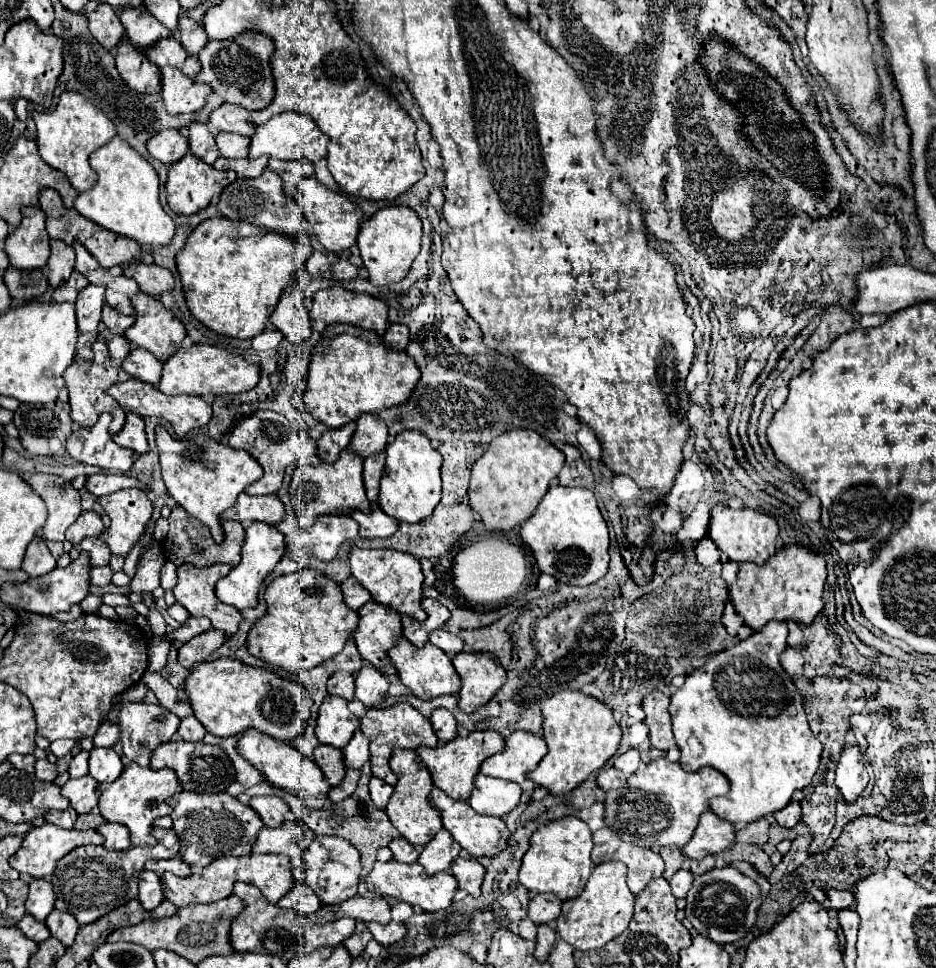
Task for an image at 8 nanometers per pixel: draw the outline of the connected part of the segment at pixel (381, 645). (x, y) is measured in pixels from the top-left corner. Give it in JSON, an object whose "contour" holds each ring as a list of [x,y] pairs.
{"contour":[[[369,600],[359,610],[359,626],[353,634],[353,640],[359,648],[363,660],[375,668],[391,664],[387,650],[393,648],[401,638],[401,616],[375,600]]]}

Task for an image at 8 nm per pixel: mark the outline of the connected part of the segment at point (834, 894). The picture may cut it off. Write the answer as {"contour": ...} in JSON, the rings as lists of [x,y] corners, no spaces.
{"contour":[[[827,888],[825,894],[829,898],[829,906],[835,908],[835,910],[853,908],[853,904],[855,904],[855,896],[851,896],[849,890],[833,890],[833,888]]]}

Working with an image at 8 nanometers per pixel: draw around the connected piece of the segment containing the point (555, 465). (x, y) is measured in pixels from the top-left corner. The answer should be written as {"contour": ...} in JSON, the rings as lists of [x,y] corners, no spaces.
{"contour":[[[513,428],[497,436],[483,456],[473,464],[469,500],[471,508],[481,516],[487,532],[509,532],[523,524],[545,496],[549,482],[557,478],[565,464],[565,454],[551,442],[543,440],[535,430]]]}

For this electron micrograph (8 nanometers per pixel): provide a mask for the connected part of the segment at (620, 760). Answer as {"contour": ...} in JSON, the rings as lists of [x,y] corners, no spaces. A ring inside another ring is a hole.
{"contour":[[[631,748],[631,750],[623,752],[621,756],[615,758],[613,764],[615,764],[615,768],[623,770],[627,776],[633,774],[633,772],[639,768],[639,750],[637,750],[637,748]]]}

